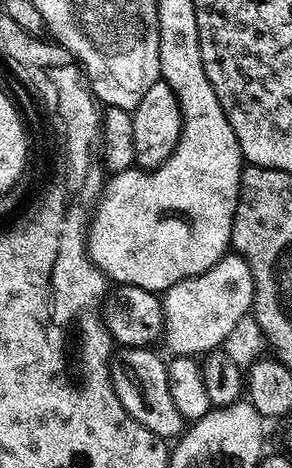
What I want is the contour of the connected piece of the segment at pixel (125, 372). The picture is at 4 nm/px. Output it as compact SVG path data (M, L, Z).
M151 347L123 349L119 353L118 362L112 366L112 385L130 418L142 422L146 430L150 430L161 440L172 442L185 431L186 421L178 412L178 406L174 406L174 398L170 395L165 357L162 358L152 351L156 350Z

